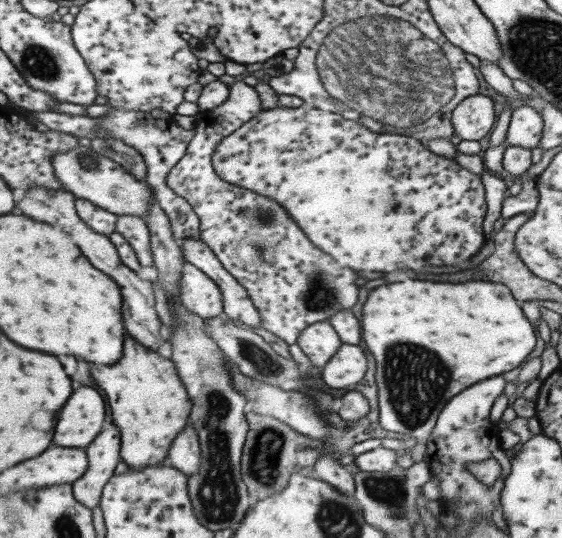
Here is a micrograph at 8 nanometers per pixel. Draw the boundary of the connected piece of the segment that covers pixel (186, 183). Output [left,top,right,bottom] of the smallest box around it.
[166,81,359,345]

